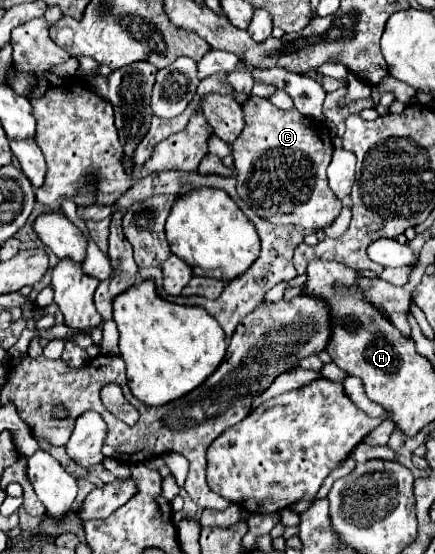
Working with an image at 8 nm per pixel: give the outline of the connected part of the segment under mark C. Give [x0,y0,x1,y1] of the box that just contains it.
[232,96,342,230]

